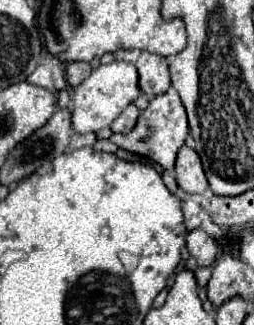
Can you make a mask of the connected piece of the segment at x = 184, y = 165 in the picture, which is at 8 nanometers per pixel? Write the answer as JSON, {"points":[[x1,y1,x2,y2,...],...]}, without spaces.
{"points":[[181,147,177,153,177,165,175,165,175,173,177,173,177,183,185,193,203,193,207,191,207,179,201,167,201,159,199,155,189,149,189,147]]}

